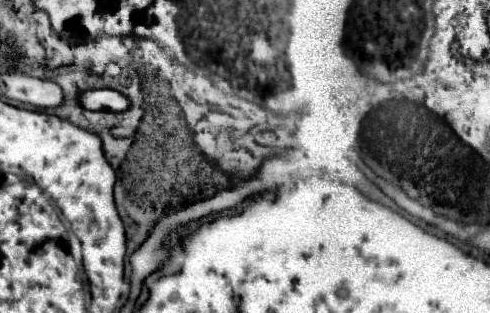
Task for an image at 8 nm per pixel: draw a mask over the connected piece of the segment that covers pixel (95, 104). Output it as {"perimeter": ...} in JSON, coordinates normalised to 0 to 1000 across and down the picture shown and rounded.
{"perimeter":[[[178,288],[161,300],[161,326],[178,351],[231,351],[231,358],[251,358],[263,345],[263,319],[235,294],[235,288]]]}

